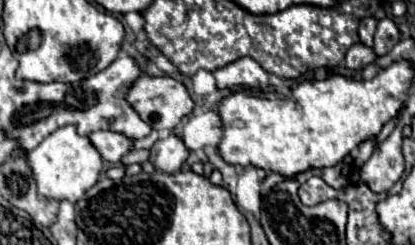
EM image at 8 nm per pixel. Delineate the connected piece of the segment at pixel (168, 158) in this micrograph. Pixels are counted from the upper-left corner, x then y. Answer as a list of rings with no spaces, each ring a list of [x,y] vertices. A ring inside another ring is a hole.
[[[168,133],[152,145],[150,161],[154,163],[156,169],[164,173],[176,173],[182,167],[182,163],[188,159],[188,153],[190,151],[184,147],[182,139],[174,133]]]

